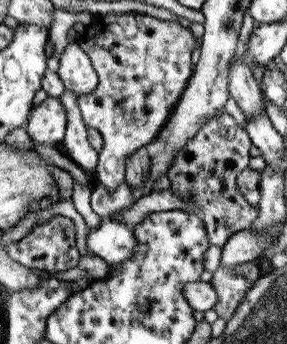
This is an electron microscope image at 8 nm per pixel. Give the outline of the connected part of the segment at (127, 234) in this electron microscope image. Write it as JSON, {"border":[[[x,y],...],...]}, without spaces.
{"border":[[[102,218],[97,228],[88,230],[87,254],[99,256],[110,266],[122,263],[137,251],[137,240],[129,224]]]}

